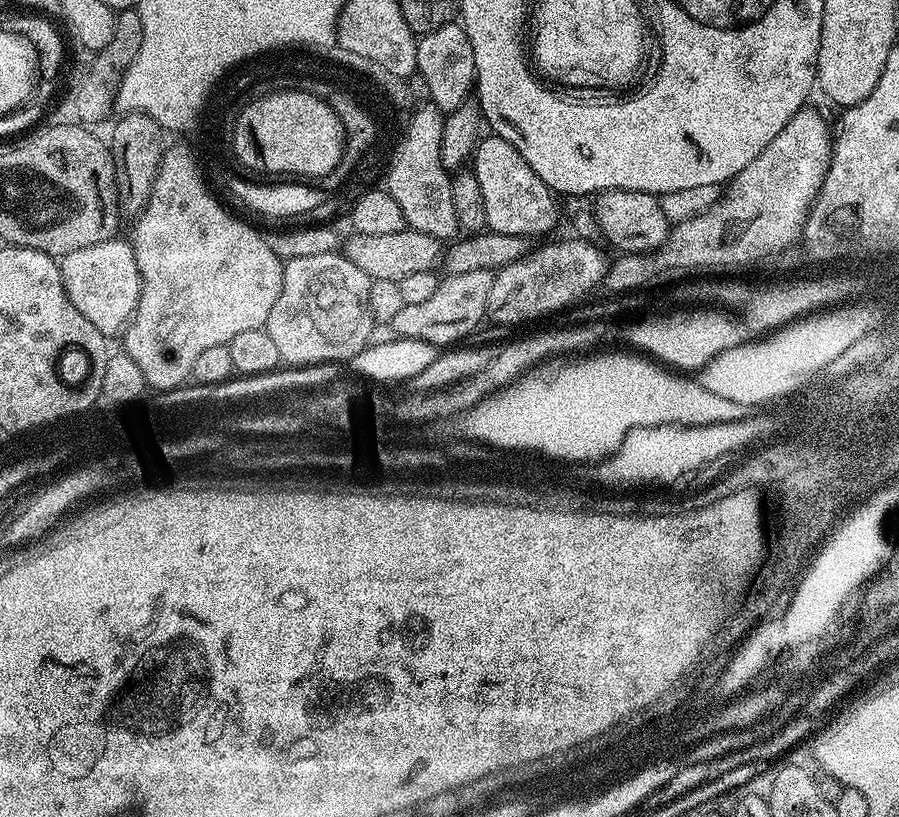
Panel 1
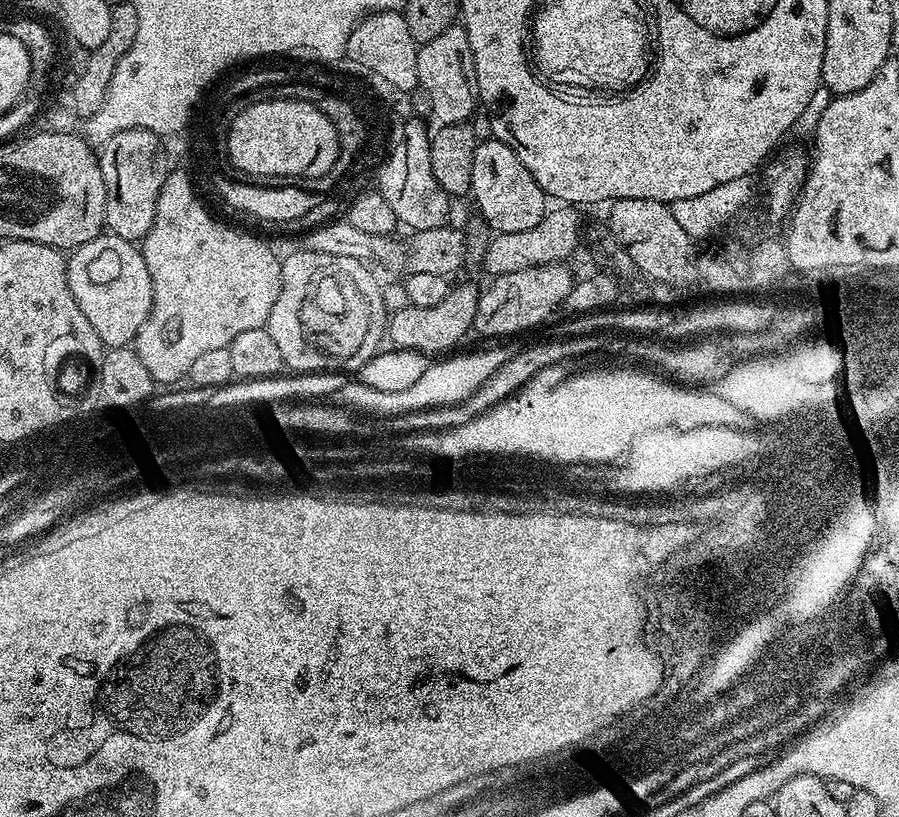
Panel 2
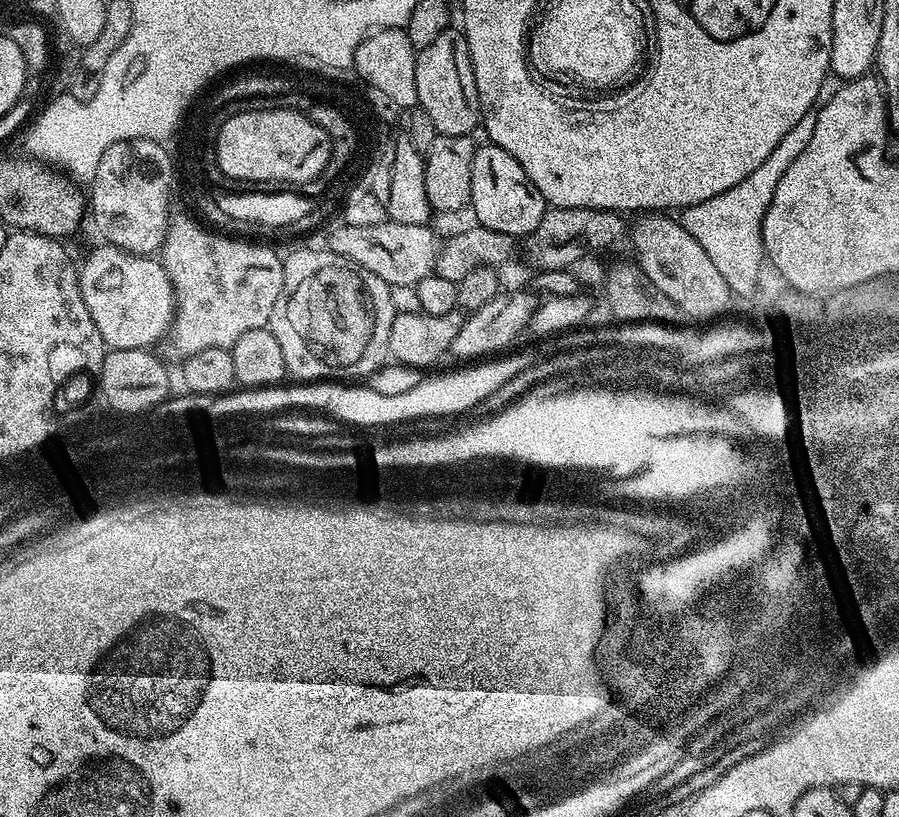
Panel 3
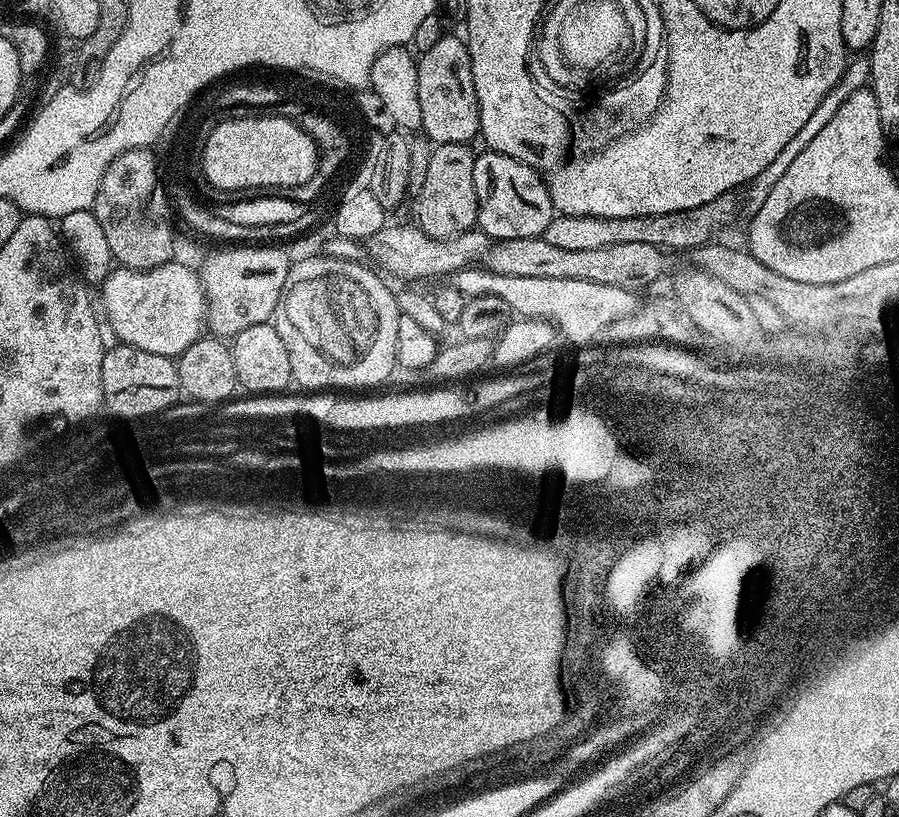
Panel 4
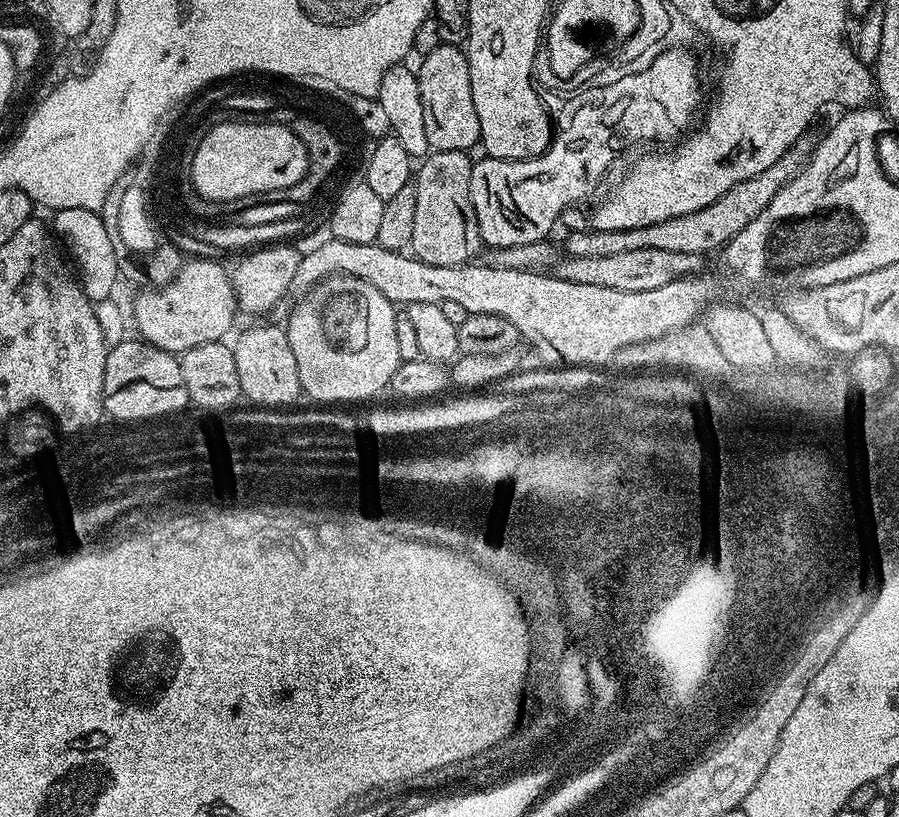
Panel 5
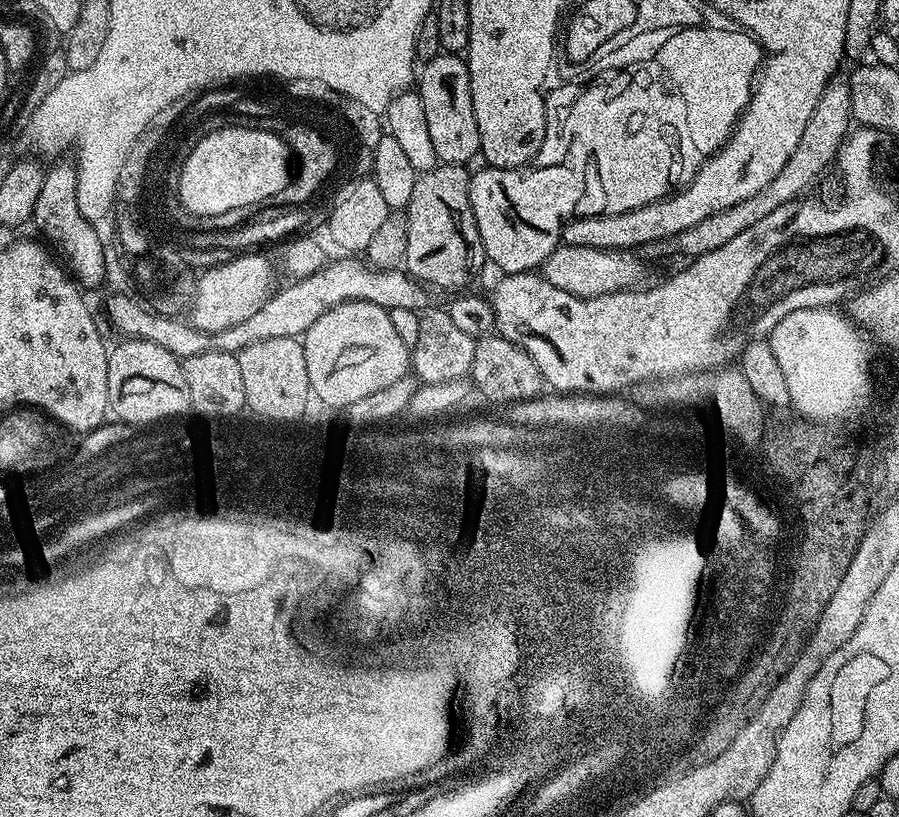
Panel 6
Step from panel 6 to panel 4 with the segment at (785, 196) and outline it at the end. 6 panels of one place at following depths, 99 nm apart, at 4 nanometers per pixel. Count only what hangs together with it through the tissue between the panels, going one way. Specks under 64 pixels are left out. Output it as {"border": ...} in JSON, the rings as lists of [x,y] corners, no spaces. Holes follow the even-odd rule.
{"border":[[[735,191],[714,198],[702,206],[690,210],[674,210],[670,214],[646,214],[634,218],[602,218],[601,216],[561,216],[553,215],[552,221],[544,231],[543,237],[552,245],[565,250],[598,250],[601,246],[619,246],[626,242],[646,242],[649,246],[671,250],[671,248],[689,248],[695,250],[711,244],[716,236],[742,208],[742,200]]]}

